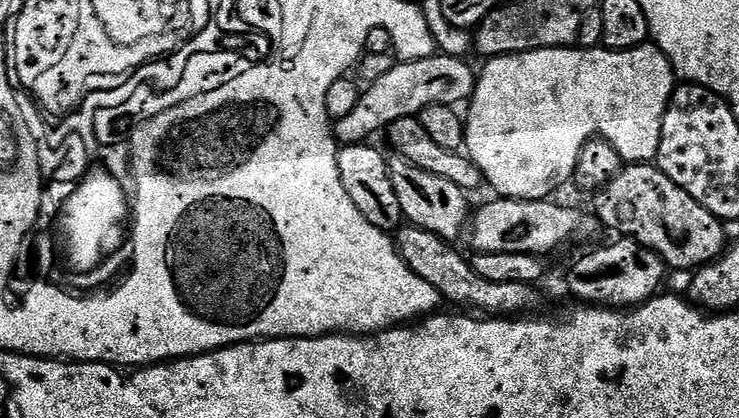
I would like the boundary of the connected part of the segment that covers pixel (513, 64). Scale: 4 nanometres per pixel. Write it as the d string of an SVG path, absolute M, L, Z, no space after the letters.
M639 44L637 48L627 48L618 50L617 48L581 48L573 46L571 48L539 48L529 52L519 52L509 56L494 56L487 61L488 64L479 73L476 89L472 92L470 107L472 113L466 116L466 152L470 159L476 163L481 177L493 188L493 193L509 200L547 200L564 183L571 181L576 174L576 163L580 157L580 151L586 147L589 140L602 139L609 140L618 150L618 154L625 162L633 164L643 164L655 161L658 154L658 142L662 138L662 118L666 114L666 106L672 97L672 90L678 83L678 77L672 71L672 64L662 54L655 44Z

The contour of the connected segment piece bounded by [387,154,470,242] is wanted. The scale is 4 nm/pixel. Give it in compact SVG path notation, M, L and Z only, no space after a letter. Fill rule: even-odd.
M392 154L387 157L387 161L390 182L394 182L394 194L398 194L402 214L411 227L430 230L430 234L438 234L449 242L456 242L463 232L465 235L470 224L469 193L454 182L446 182L446 178L438 178L438 174L422 170L404 156Z

